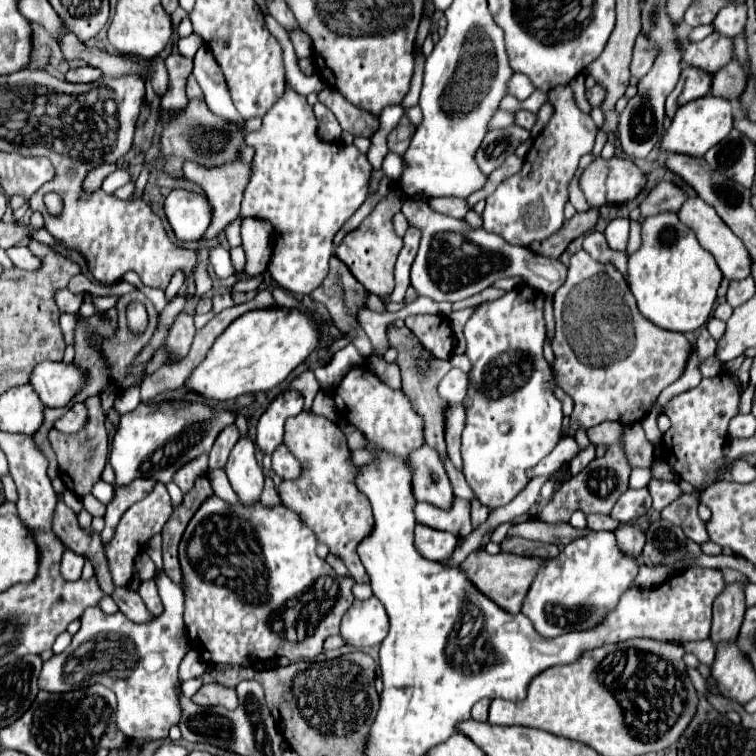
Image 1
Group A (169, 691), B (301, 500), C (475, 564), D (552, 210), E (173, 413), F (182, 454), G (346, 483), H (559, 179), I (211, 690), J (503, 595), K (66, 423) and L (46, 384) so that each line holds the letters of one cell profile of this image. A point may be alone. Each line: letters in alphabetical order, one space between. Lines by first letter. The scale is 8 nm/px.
A
B G
C J
D H
E F
I
K
L

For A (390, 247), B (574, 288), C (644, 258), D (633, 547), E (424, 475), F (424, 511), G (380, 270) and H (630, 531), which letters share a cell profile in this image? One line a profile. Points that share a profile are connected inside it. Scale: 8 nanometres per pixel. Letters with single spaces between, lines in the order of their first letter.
A G
B
C
D H
E
F

